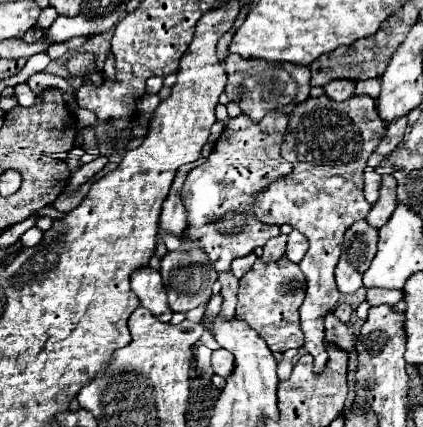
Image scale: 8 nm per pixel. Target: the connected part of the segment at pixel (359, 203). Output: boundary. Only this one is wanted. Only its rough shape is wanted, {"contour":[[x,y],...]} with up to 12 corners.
{"contour":[[371,96],[307,98],[281,154],[293,172],[255,216],[309,238],[303,348],[329,360],[325,316],[363,170],[385,124]]}

